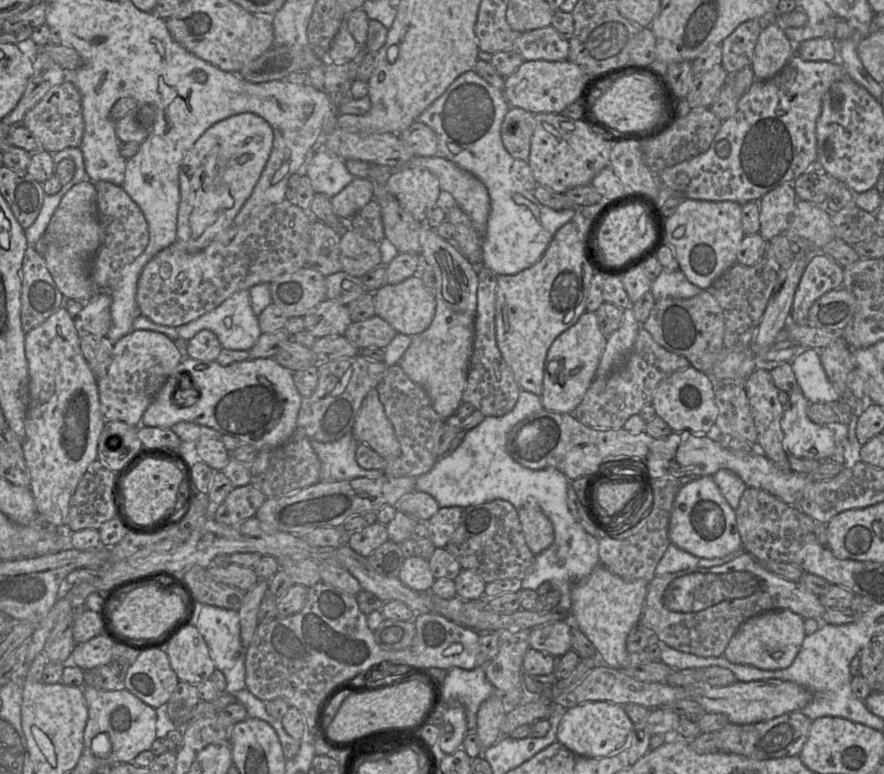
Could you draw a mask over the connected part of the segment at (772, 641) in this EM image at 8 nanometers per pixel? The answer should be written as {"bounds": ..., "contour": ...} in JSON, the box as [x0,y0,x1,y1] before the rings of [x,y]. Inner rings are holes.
{"bounds":[724,609,806,670],"contour":[[[789,609],[764,612],[746,620],[730,640],[724,657],[733,664],[751,665],[762,670],[788,668],[806,637],[804,618]]]}

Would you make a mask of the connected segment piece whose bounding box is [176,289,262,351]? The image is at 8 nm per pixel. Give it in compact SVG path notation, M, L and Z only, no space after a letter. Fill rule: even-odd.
M249 289L235 292L215 309L176 328L179 337L186 342L205 329L212 331L217 336L223 349L249 351L262 334L258 316L253 312L251 306Z

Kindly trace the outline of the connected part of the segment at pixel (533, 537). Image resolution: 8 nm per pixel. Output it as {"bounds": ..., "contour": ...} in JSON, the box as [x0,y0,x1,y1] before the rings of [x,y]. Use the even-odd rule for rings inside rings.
{"bounds":[518,503,553,555],"contour":[[[527,503],[519,508],[518,517],[526,543],[535,555],[540,554],[553,543],[553,525],[536,503]]]}

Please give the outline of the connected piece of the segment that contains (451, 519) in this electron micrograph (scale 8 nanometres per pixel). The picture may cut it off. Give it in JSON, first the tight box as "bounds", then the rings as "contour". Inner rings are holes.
{"bounds":[426,507,464,548],"contour":[[[443,507],[426,521],[428,538],[432,541],[435,548],[445,547],[456,531],[464,508]]]}

